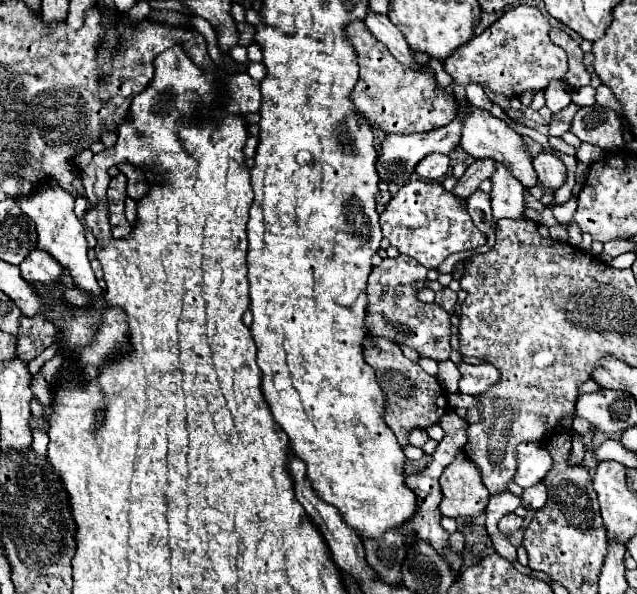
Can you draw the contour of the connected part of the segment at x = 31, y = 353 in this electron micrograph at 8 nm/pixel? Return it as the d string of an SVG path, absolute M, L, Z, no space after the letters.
M33 316L33 318L21 318L21 328L17 336L17 356L23 360L33 360L39 356L45 348L49 348L55 340L55 326L45 316Z

